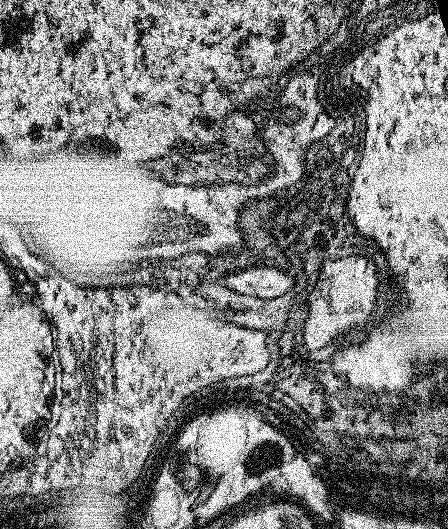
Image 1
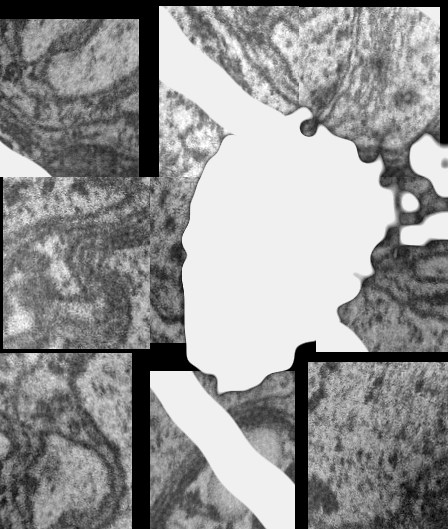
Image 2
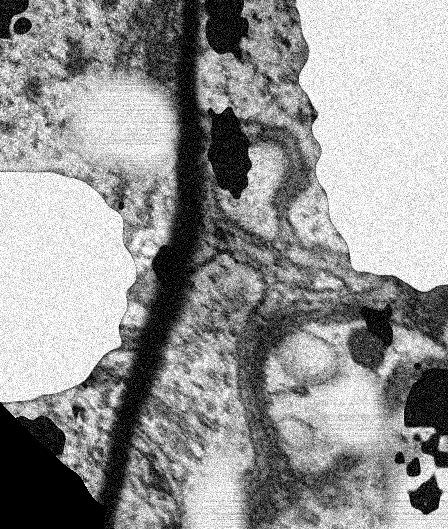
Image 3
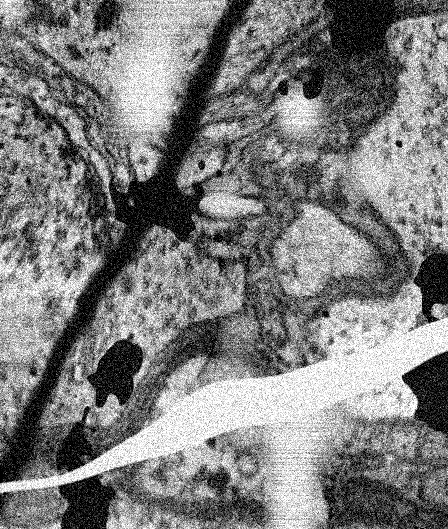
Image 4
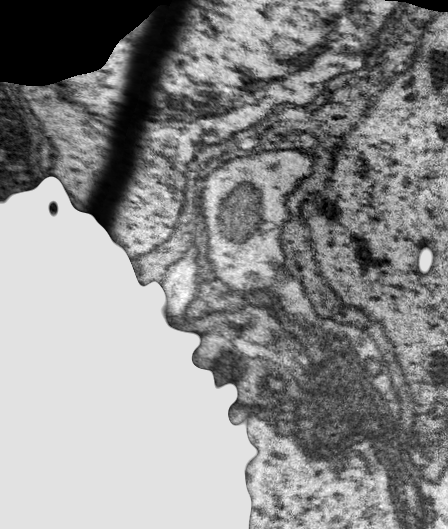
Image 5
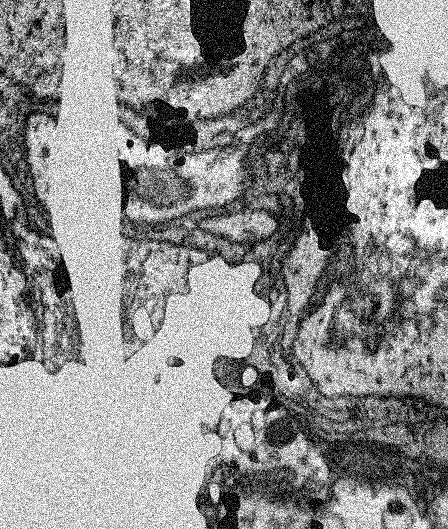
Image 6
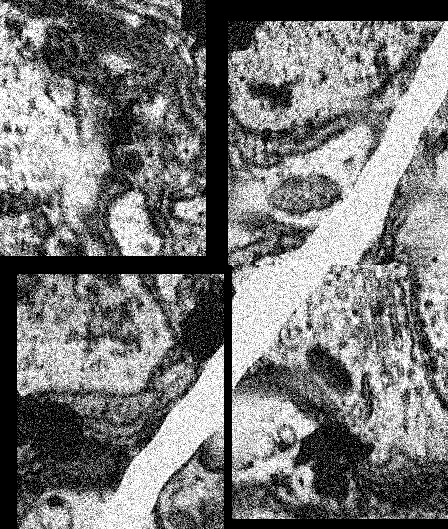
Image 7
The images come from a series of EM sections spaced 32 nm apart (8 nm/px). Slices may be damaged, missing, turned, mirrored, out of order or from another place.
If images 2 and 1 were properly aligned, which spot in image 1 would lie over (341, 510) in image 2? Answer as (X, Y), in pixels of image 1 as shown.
(122, 152)

